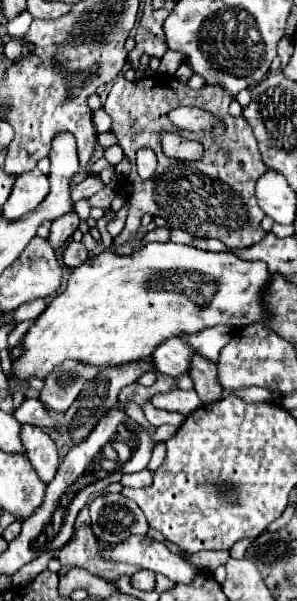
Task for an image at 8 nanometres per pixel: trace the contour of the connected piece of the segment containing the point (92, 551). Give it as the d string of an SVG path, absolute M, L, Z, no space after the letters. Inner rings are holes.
M84 523L74 531L74 537L60 549L58 561L64 567L84 567L86 571L102 577L102 579L116 579L118 575L134 575L140 567L132 567L128 563L108 563L100 559L100 545L90 529L90 523Z

